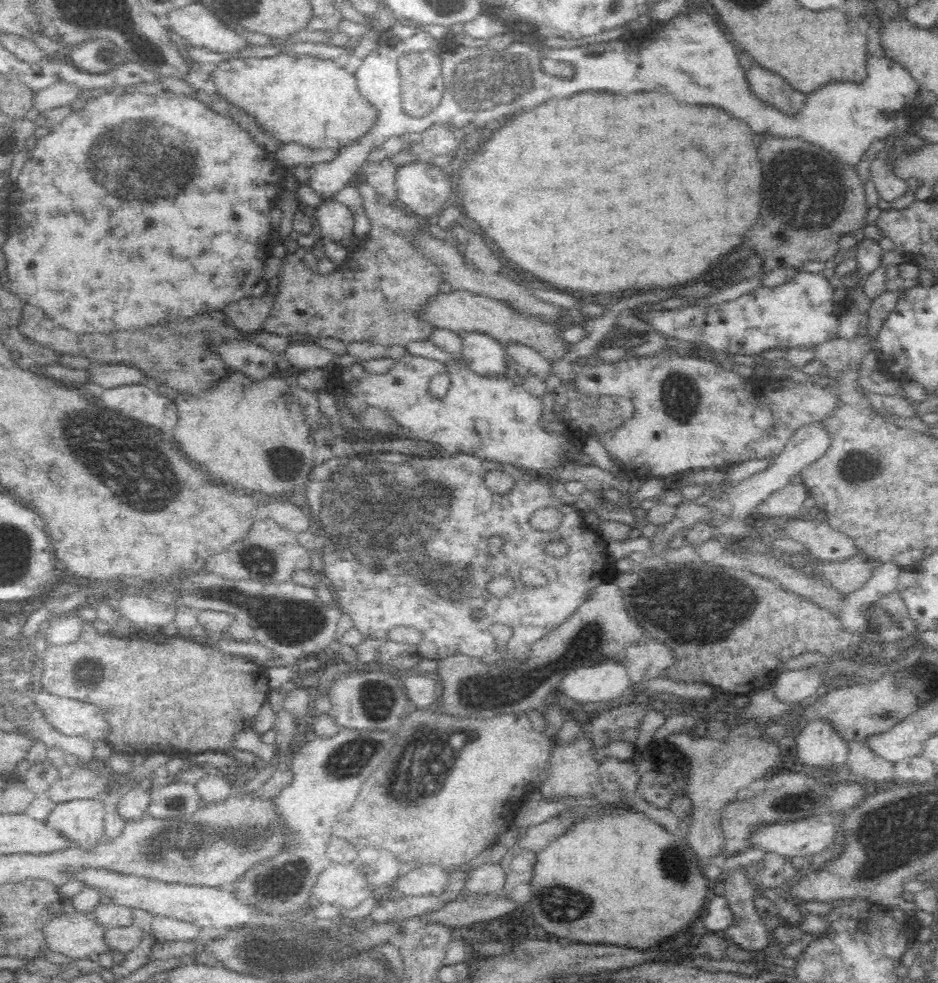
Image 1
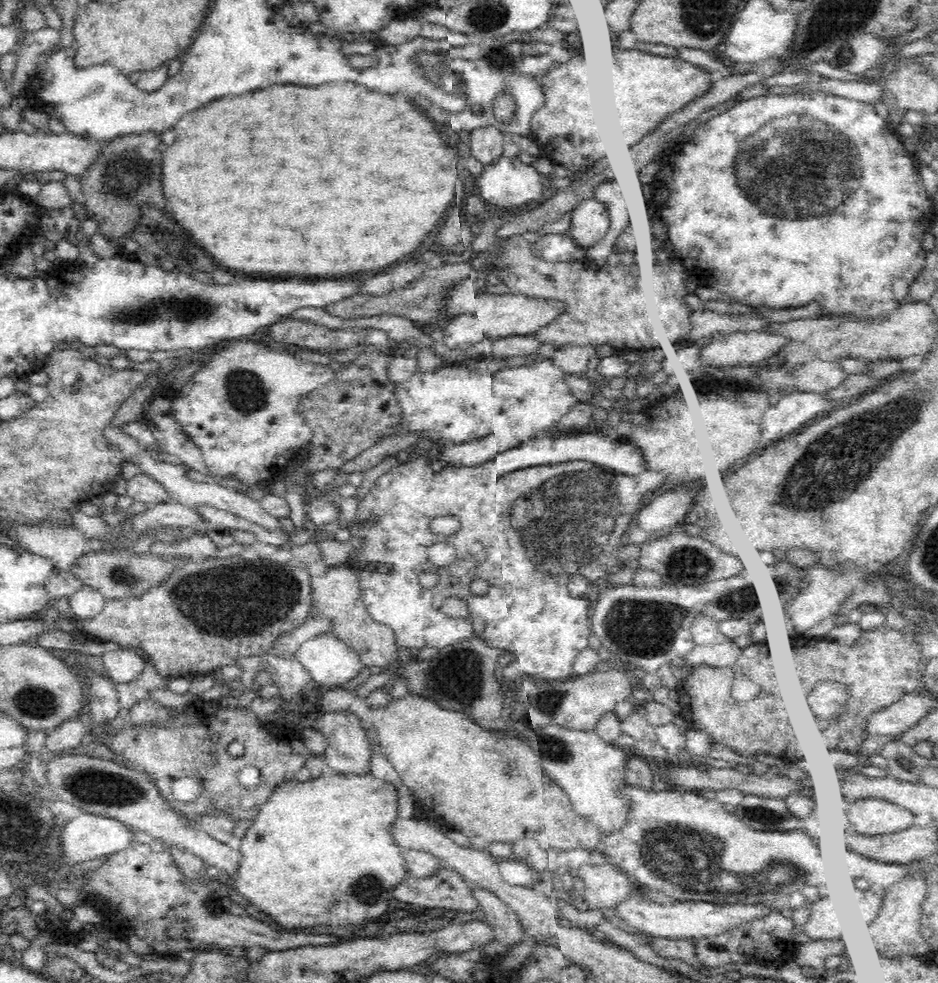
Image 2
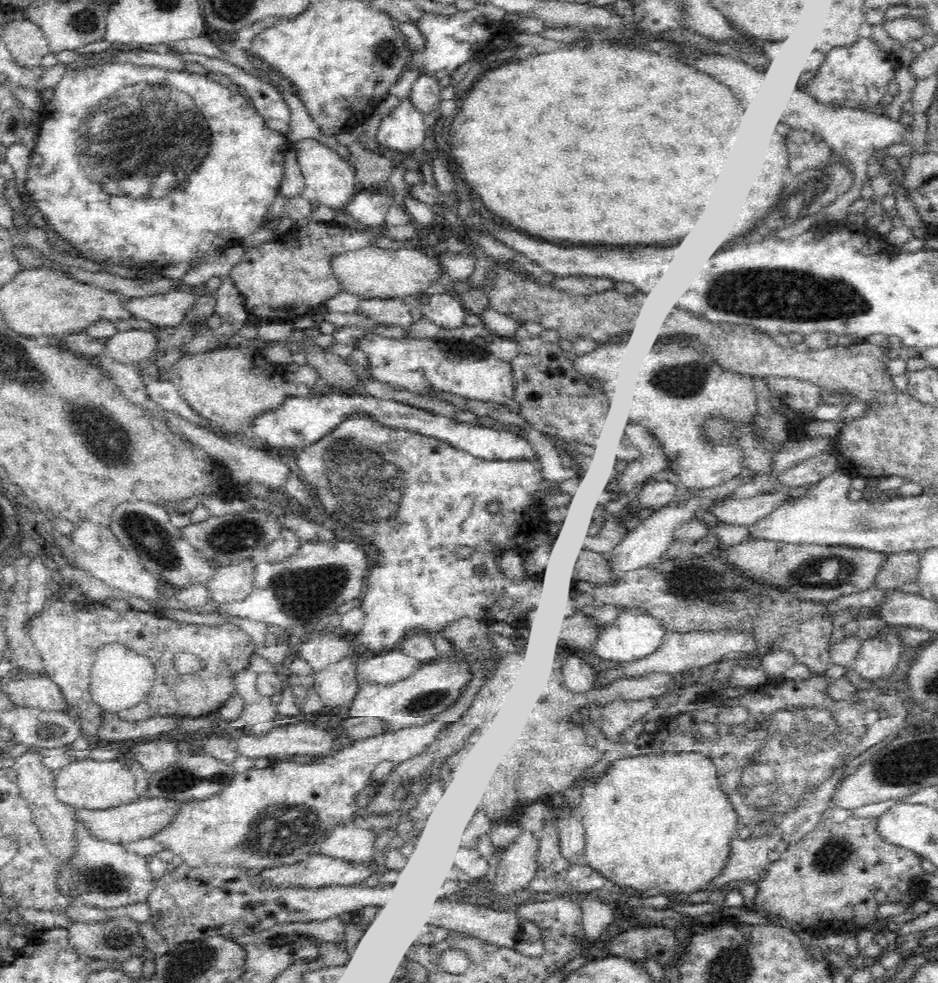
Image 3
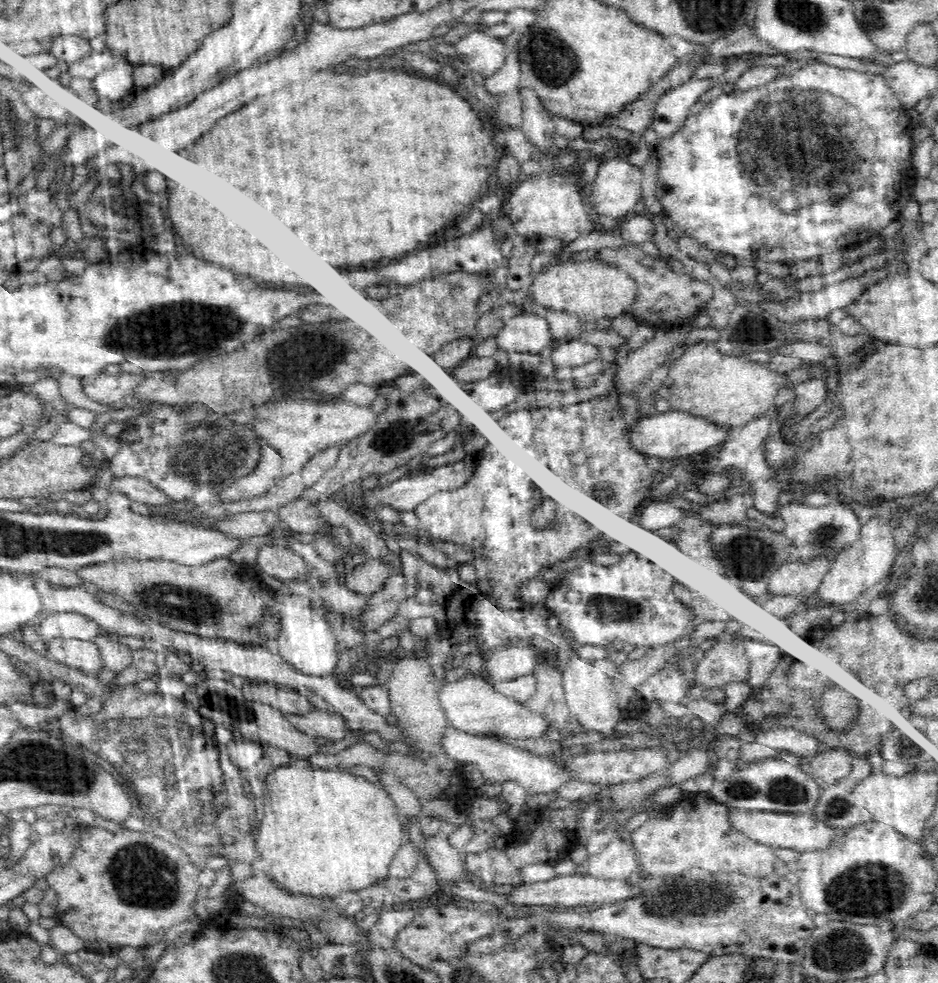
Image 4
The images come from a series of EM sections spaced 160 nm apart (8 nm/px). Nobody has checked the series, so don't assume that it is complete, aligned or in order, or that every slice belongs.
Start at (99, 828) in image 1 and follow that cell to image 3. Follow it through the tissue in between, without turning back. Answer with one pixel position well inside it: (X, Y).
(86, 785)

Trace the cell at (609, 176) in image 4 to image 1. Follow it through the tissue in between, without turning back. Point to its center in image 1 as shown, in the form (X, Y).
(336, 222)

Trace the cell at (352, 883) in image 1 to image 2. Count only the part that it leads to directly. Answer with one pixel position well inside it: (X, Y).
(604, 887)

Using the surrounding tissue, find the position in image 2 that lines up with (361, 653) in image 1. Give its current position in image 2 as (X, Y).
(574, 664)

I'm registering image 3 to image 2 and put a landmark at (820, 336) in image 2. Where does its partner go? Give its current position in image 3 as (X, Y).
(119, 311)

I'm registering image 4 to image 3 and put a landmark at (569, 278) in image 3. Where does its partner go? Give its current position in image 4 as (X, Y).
(379, 302)

